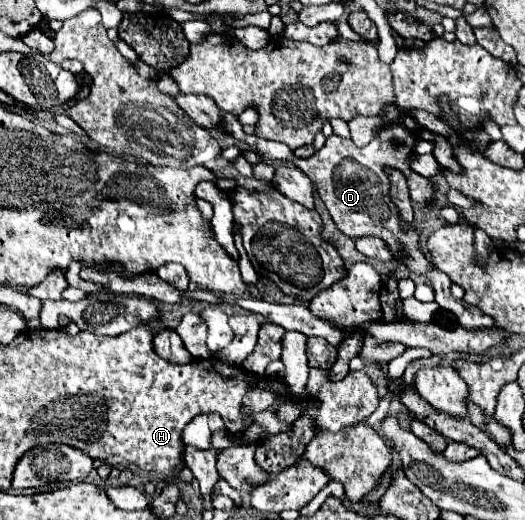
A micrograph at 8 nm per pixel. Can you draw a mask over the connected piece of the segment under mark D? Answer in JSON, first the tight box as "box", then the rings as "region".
{"box":[244,134,494,330],"region":[[[336,134],[328,136],[324,146],[310,158],[296,158],[286,144],[280,144],[280,142],[268,142],[268,140],[262,140],[258,136],[246,136],[244,138],[244,144],[248,144],[250,148],[258,150],[260,154],[264,154],[266,158],[270,160],[290,160],[292,164],[296,164],[298,168],[302,168],[310,178],[312,182],[316,184],[316,190],[320,194],[320,198],[324,200],[332,220],[336,222],[338,230],[342,234],[346,234],[348,238],[356,240],[356,238],[362,238],[362,236],[380,236],[386,240],[386,244],[392,248],[394,252],[394,258],[400,260],[404,266],[408,266],[412,272],[418,272],[418,274],[424,274],[434,292],[436,292],[436,304],[448,312],[452,312],[456,318],[458,318],[458,324],[466,330],[480,330],[480,328],[488,328],[494,326],[494,320],[488,318],[488,314],[482,314],[482,310],[478,310],[476,306],[470,306],[462,300],[456,300],[452,294],[450,294],[450,278],[446,278],[444,272],[432,268],[428,264],[428,260],[424,258],[420,246],[418,246],[418,232],[416,228],[412,230],[402,230],[400,226],[400,218],[398,218],[398,208],[394,206],[394,202],[390,200],[390,194],[388,194],[388,176],[384,174],[384,166],[394,166],[398,170],[404,172],[404,176],[408,178],[408,186],[410,186],[410,198],[414,204],[418,204],[422,210],[428,210],[428,200],[432,200],[432,182],[428,178],[422,178],[420,174],[412,172],[410,170],[410,154],[412,154],[412,148],[402,144],[402,150],[396,148],[396,144],[392,140],[386,140],[384,134],[378,134],[368,146],[364,148],[358,148],[352,140],[348,138],[340,138]]]}

